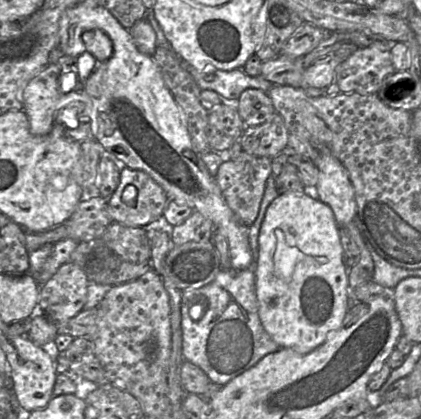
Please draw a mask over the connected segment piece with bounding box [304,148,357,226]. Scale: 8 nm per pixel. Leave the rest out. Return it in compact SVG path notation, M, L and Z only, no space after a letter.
M327 148L319 150L316 167L319 180L316 187L306 187L304 193L327 204L340 226L346 226L357 216L357 203L349 173Z

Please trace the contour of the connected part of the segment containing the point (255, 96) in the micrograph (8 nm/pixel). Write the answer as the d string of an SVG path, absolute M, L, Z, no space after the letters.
M254 88L241 93L236 107L246 127L265 123L276 111L268 93Z

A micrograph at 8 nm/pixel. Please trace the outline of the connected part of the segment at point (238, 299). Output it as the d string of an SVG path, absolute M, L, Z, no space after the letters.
M271 174L266 182L258 216L248 228L248 241L252 252L249 267L244 270L221 269L211 283L197 289L182 290L182 355L187 362L205 372L211 383L223 386L253 367L265 355L280 349L261 323L255 287L259 232L268 206L278 195L280 194L274 175Z

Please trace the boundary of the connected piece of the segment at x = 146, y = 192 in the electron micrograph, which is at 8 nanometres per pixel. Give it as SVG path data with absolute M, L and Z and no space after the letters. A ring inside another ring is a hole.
M123 168L119 185L107 201L112 222L129 227L144 227L163 215L169 199L162 187L146 172ZM128 185L137 188L135 205L122 200L122 193Z

